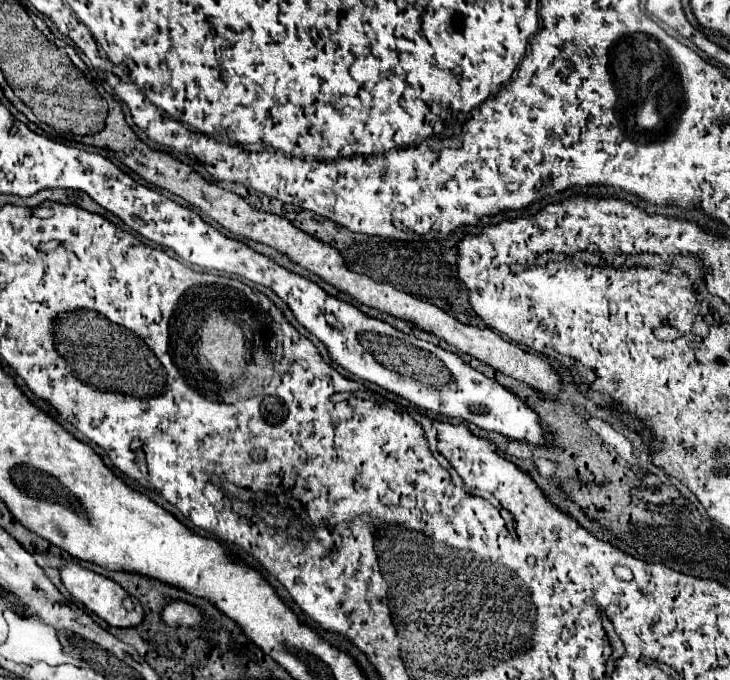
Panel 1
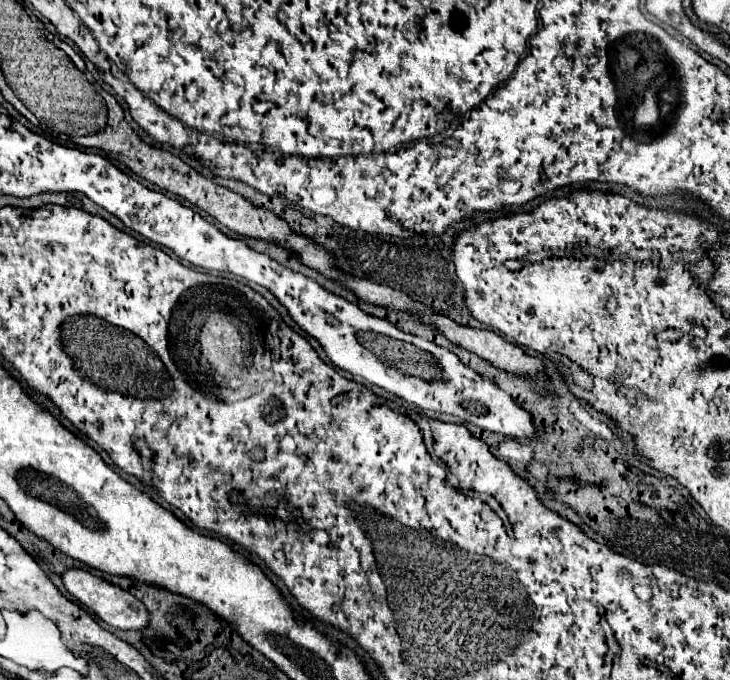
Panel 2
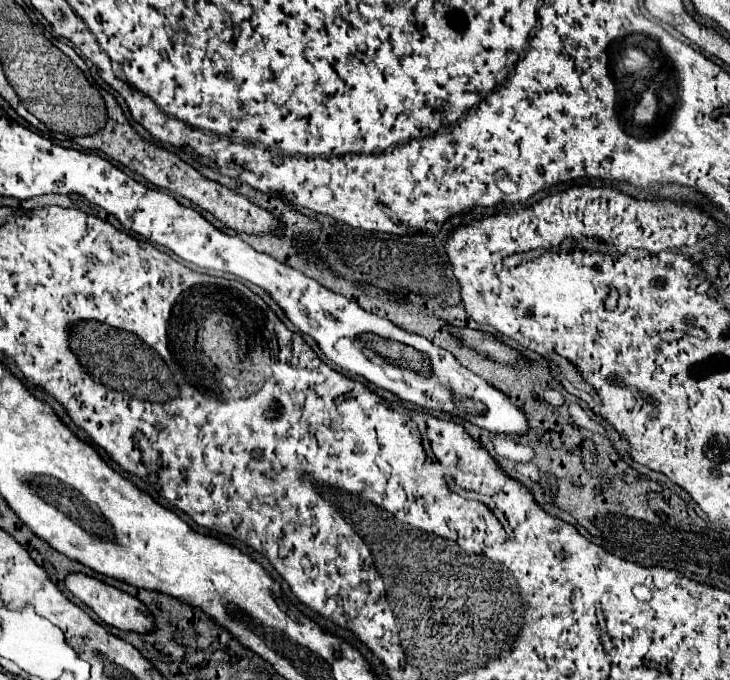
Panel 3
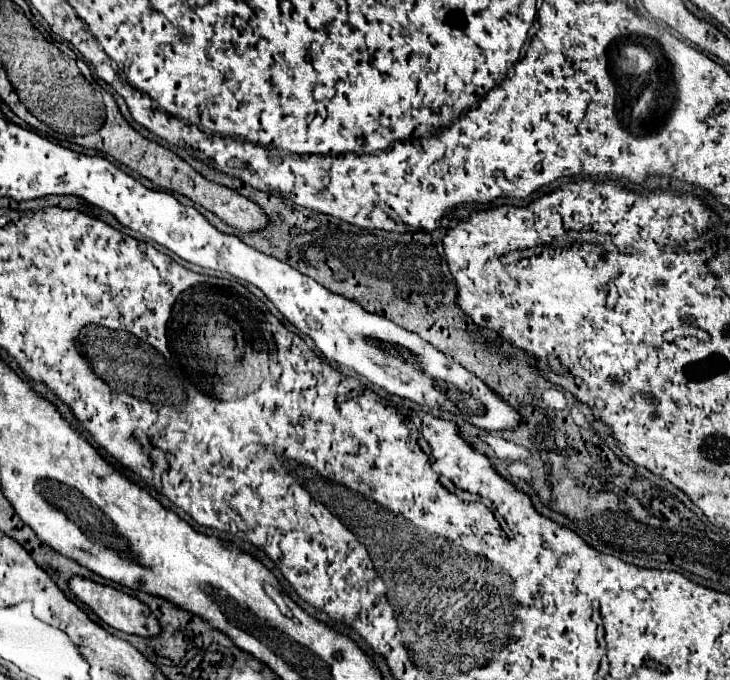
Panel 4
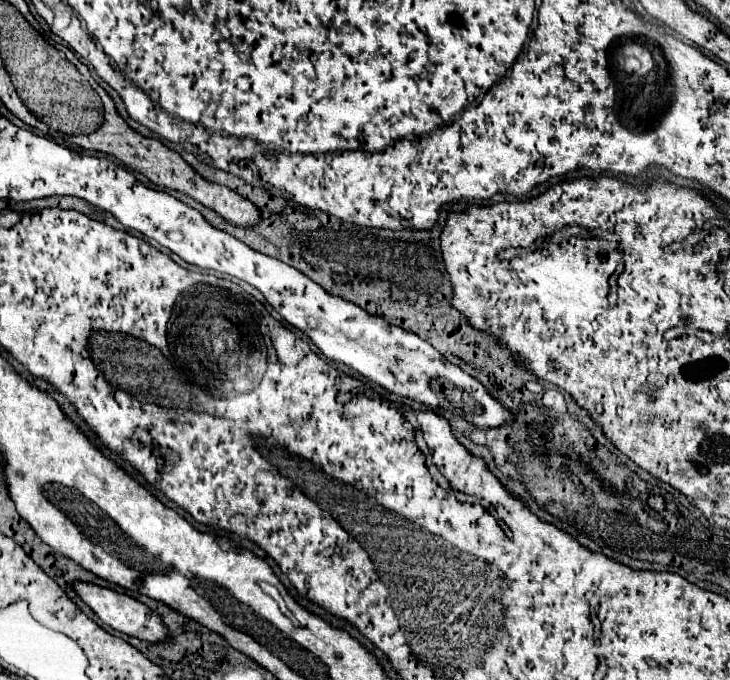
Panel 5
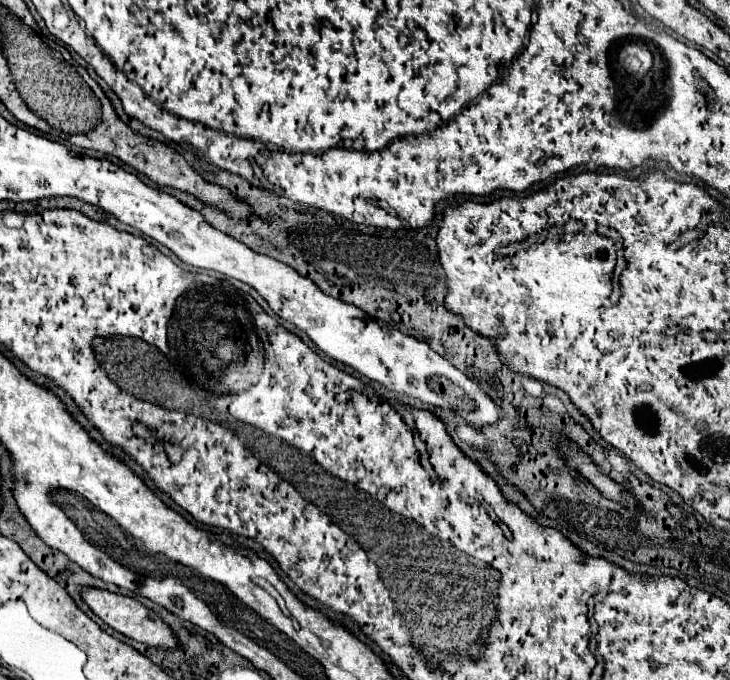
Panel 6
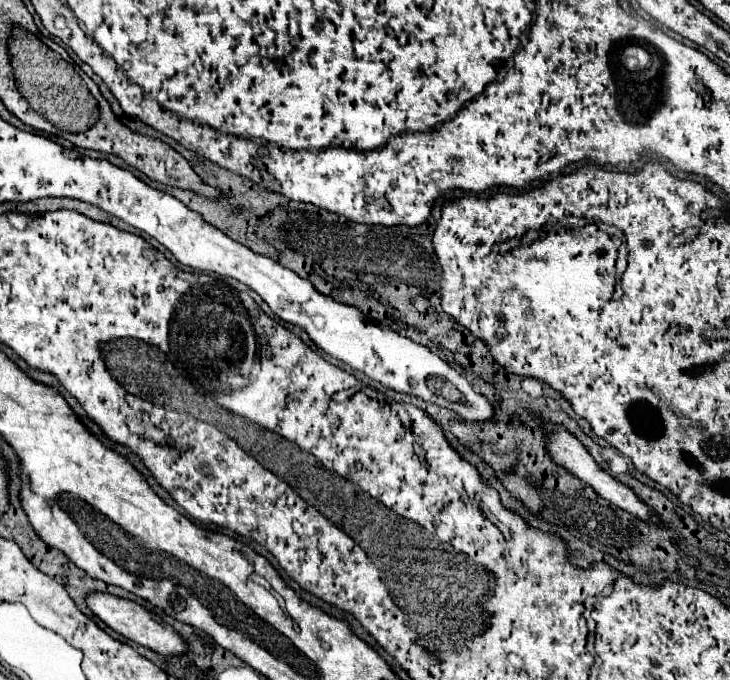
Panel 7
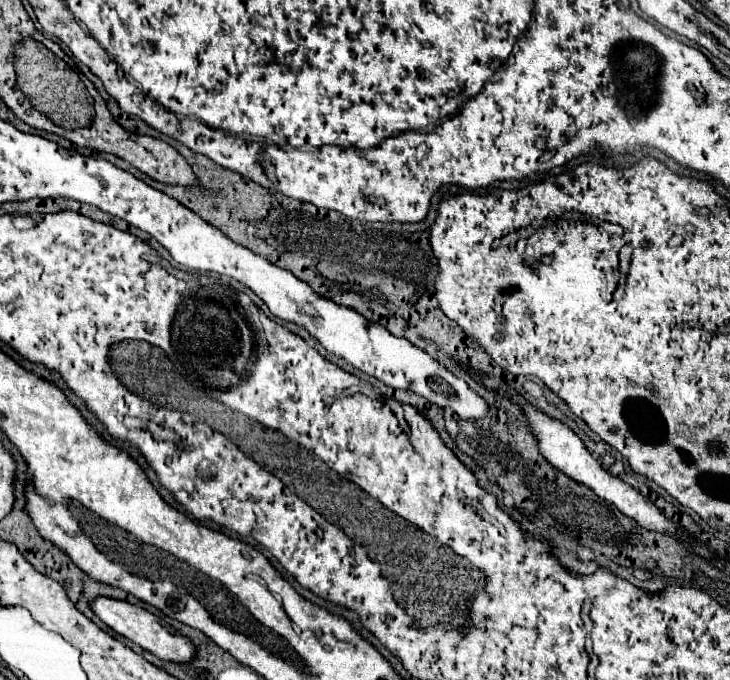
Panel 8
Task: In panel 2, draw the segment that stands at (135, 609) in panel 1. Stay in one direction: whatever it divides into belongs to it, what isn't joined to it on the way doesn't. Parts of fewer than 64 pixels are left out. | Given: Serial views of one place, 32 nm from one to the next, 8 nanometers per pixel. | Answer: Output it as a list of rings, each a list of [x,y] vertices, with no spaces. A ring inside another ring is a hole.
[[[68,568],[64,574],[62,574],[62,580],[64,580],[64,586],[66,590],[78,598],[86,608],[90,608],[100,620],[104,620],[106,624],[114,626],[114,628],[120,628],[120,630],[142,630],[148,626],[148,610],[146,606],[134,598],[132,594],[124,592],[122,588],[90,574],[90,572],[84,572],[84,570],[76,570],[76,568]]]

